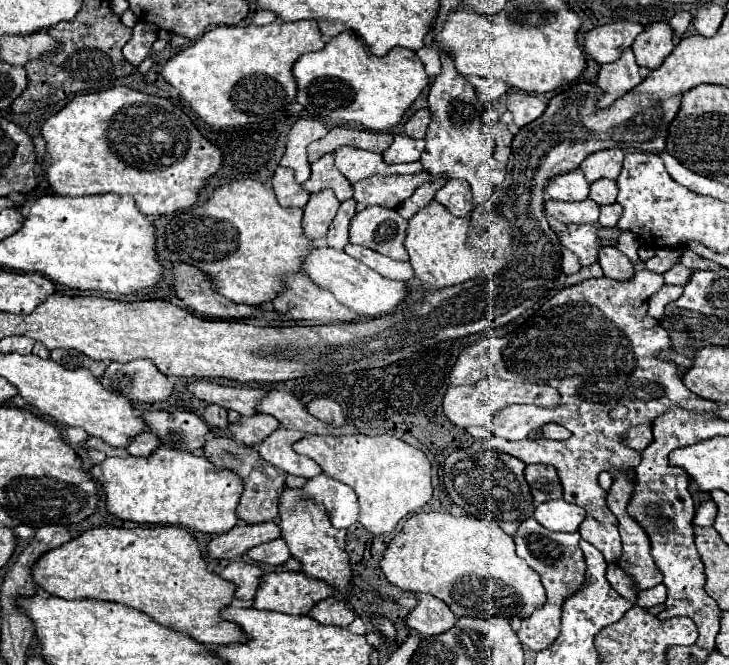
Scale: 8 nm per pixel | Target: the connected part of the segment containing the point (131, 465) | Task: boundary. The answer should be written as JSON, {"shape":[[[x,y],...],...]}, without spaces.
{"shape":[[[160,447],[148,457],[108,457],[92,467],[92,479],[102,487],[106,509],[126,521],[148,523],[148,525],[182,525],[192,531],[202,531],[208,535],[218,535],[230,531],[238,517],[236,505],[242,495],[242,481],[228,469],[214,467],[208,459],[198,457],[188,451]]]}

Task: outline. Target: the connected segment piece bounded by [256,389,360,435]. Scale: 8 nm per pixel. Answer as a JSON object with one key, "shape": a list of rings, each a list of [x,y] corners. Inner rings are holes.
{"shape":[[[268,391],[268,395],[258,403],[258,413],[272,415],[280,421],[286,429],[296,429],[302,433],[314,433],[314,435],[358,435],[360,429],[352,423],[344,423],[342,427],[318,421],[314,415],[308,413],[308,409],[290,393],[286,391]]]}

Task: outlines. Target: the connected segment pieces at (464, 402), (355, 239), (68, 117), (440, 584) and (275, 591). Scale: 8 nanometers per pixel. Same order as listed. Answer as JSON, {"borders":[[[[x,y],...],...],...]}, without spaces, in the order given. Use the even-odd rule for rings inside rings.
{"borders":[[[[484,377],[482,381],[470,383],[470,385],[450,385],[444,395],[444,415],[450,423],[468,429],[472,425],[488,425],[492,417],[506,405],[512,403],[532,403],[538,407],[556,407],[560,401],[558,391],[550,385],[534,385],[534,383],[512,383],[504,381],[500,377]]],[[[366,207],[358,211],[350,223],[350,243],[374,249],[396,261],[408,261],[404,249],[406,223],[408,221],[394,209]]],[[[112,87],[106,91],[98,91],[98,93],[86,93],[86,95],[76,95],[66,107],[62,107],[58,113],[54,113],[52,117],[48,117],[40,129],[42,139],[46,141],[46,149],[44,149],[44,157],[48,157],[48,165],[44,165],[44,175],[50,183],[50,189],[58,195],[100,195],[100,193],[116,193],[116,195],[130,195],[134,197],[138,211],[142,211],[146,217],[156,218],[166,213],[174,213],[178,209],[188,209],[190,205],[196,203],[198,197],[198,189],[206,183],[206,179],[210,175],[214,175],[220,169],[220,161],[222,155],[220,151],[200,135],[200,131],[192,125],[190,117],[176,107],[170,99],[162,99],[162,97],[154,97],[154,95],[146,95],[128,87]]],[[[440,511],[414,513],[404,521],[400,533],[384,549],[380,569],[392,585],[404,591],[422,591],[442,599],[456,617],[528,617],[546,601],[540,577],[514,553],[514,539],[494,521],[474,517],[454,517]]],[[[274,571],[260,577],[252,607],[306,615],[318,601],[328,599],[332,593],[332,587],[324,581],[316,581],[294,571]]]]}

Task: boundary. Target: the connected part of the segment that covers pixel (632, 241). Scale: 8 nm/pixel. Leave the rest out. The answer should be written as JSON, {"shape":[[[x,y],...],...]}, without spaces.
{"shape":[[[622,231],[619,235],[617,248],[622,251],[635,266],[635,259],[637,259],[638,237],[629,231]]]}

